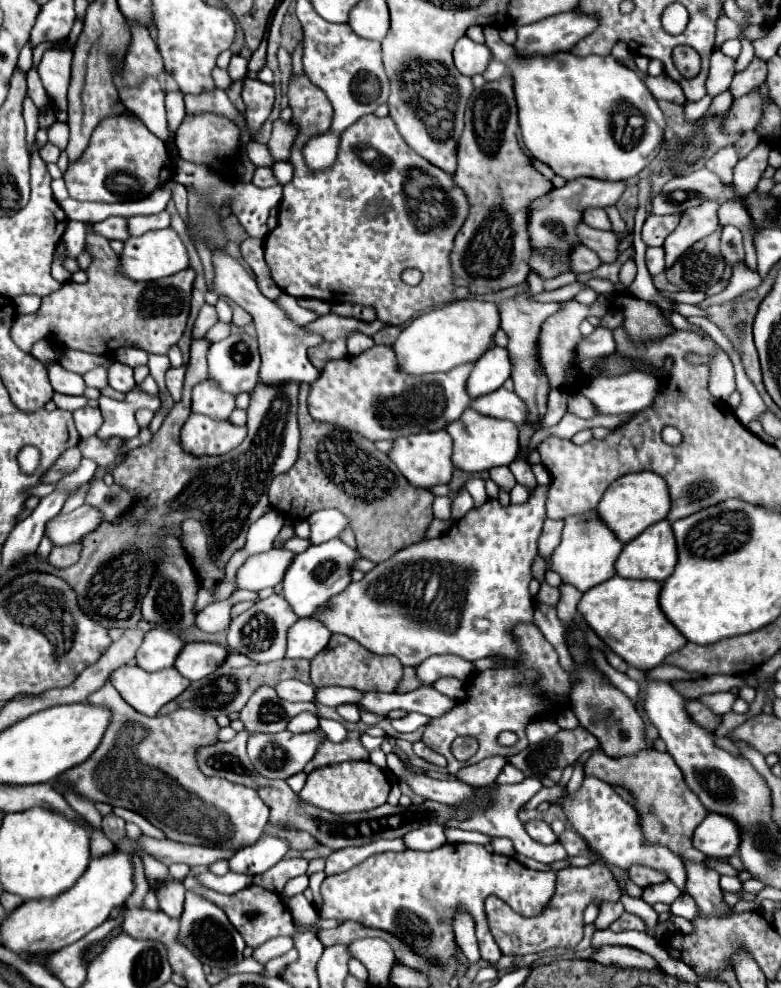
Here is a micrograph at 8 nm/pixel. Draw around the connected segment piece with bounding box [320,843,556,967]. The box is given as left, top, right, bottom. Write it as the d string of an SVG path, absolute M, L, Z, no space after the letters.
M462 843L462 845L442 845L434 851L404 851L404 853L394 853L394 851L388 851L388 853L376 853L376 855L370 855L368 859L364 859L362 863L354 865L352 869L348 869L346 873L340 873L340 875L332 875L332 877L326 877L324 883L322 883L322 899L324 899L324 905L322 905L322 911L320 911L320 917L324 919L338 919L338 923L346 923L346 921L356 921L364 927L372 927L372 929L382 929L382 931L388 931L392 935L396 935L398 939L402 939L414 953L426 957L428 961L436 961L438 965L446 967L448 965L448 959L456 957L456 939L454 939L454 929L452 929L452 919L454 919L454 913L458 909L464 909L466 913L472 915L474 923L476 923L476 939L478 939L478 947L480 947L480 957L488 963L496 963L500 959L500 947L496 945L490 929L488 929L488 921L486 921L486 913L484 913L484 901L488 895L496 895L498 899L506 901L516 913L520 913L522 917L536 917L538 915L538 909L544 909L548 905L548 901L552 899L556 891L556 873L542 873L542 871L534 871L534 869L528 869L524 867L520 861L512 859L512 857L506 857L506 855L498 855L498 853L490 853L486 851L486 847L482 845L474 845L474 843Z

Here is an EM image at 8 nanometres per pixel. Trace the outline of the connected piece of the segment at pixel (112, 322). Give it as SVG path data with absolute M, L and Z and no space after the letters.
M86 223L84 249L92 257L86 269L88 281L84 284L66 282L60 290L42 298L38 313L16 315L12 341L16 341L20 349L30 351L38 339L52 335L60 347L96 355L110 355L118 347L140 347L150 353L166 355L186 329L194 269L184 269L172 277L148 283L128 281L116 273L118 255L110 249L108 239L92 233L90 223Z

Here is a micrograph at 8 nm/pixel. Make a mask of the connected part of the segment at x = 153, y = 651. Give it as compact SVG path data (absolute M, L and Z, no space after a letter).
M154 627L146 633L136 653L136 663L146 671L160 671L172 667L182 647L184 647L182 635L172 633L172 629Z

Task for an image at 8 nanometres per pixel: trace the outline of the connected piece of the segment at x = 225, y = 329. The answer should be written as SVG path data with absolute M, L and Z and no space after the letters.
M216 323L216 325L204 335L204 339L208 339L210 343L216 343L216 341L224 339L226 335L230 335L230 323Z

